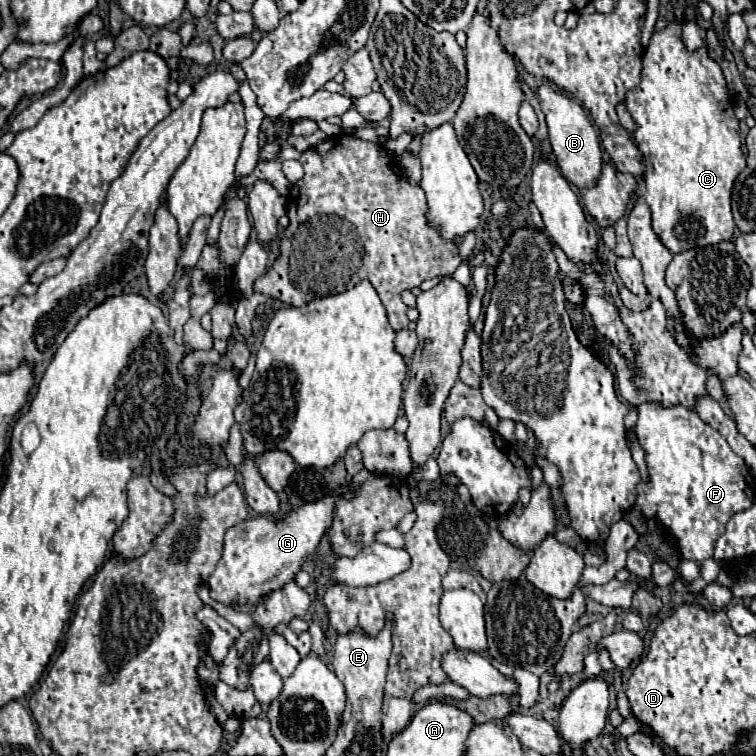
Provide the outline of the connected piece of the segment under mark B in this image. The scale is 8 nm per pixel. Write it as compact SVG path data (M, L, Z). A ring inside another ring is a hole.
M539 85L537 87L537 99L541 105L541 111L545 113L545 121L549 127L549 143L553 157L563 173L563 177L573 183L579 189L587 189L595 185L603 159L601 159L601 147L599 147L599 137L591 125L591 121L585 115L585 109L571 97L563 95L551 85Z

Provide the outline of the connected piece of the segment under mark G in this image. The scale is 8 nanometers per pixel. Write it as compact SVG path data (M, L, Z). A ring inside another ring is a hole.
M341 487L331 497L325 497L317 503L305 503L297 511L277 517L277 521L271 517L255 517L231 527L225 533L223 557L207 583L211 597L225 605L255 605L265 593L279 589L289 579L293 579L301 569L301 563L317 549L321 537L329 529L333 519L333 503L341 495L349 497L345 487Z

